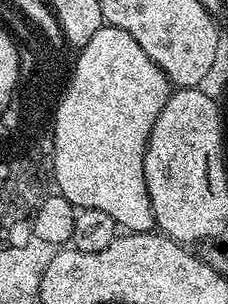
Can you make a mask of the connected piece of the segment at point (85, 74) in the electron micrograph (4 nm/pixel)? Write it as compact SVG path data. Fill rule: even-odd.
M107 25L100 27L98 33L94 33L94 37L90 37L87 45L79 48L77 55L80 56L74 59L74 66L70 71L70 80L67 88L55 109L53 153L50 160L50 167L56 170L55 190L67 197L78 209L81 207L102 209L102 213L110 213L110 217L114 217L117 228L123 229L125 232L152 231L156 227L156 218L154 217L154 209L150 205L150 193L146 189L144 154L146 153L148 138L154 129L154 121L158 121L158 113L162 113L162 109L168 100L170 94L169 81L164 76L164 71L158 69L158 65L154 65L154 61L150 61L150 57L146 57L146 53L142 53L142 45L138 45L138 41L134 41L134 37L130 37L130 33L126 33L117 27L109 27Z

